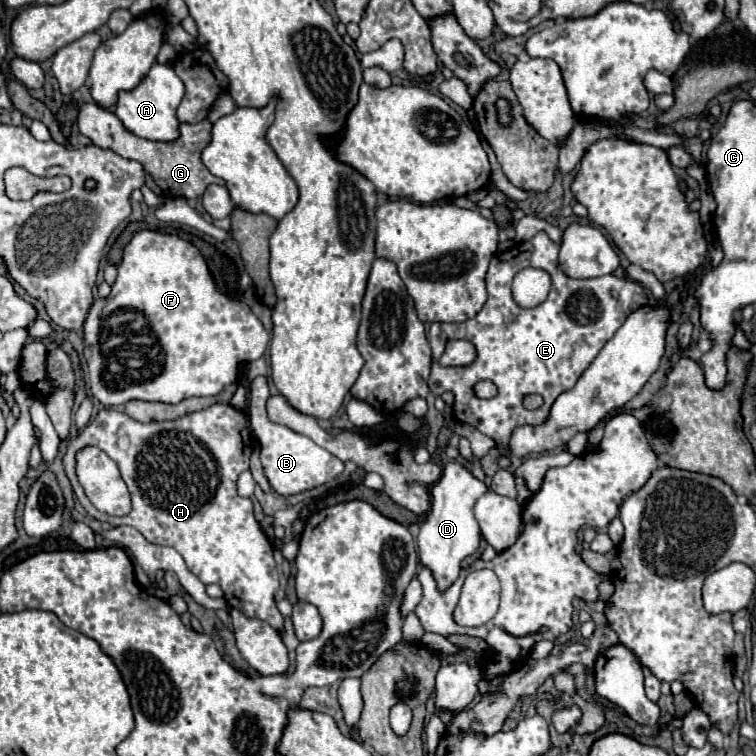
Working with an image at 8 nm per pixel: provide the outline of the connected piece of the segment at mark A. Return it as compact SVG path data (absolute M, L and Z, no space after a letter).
M154 64L148 76L136 86L136 90L124 92L116 104L116 116L124 122L126 130L132 130L136 136L156 142L174 142L180 136L180 120L176 116L178 104L184 96L184 82L176 76L172 66L168 64Z

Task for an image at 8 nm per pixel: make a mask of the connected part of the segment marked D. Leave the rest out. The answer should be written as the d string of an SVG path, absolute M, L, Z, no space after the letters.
M452 460L444 466L442 476L430 488L432 506L430 506L426 520L420 526L420 536L416 542L418 542L418 558L426 568L430 568L430 572L438 584L438 590L446 590L458 580L460 570L462 570L462 566L460 566L462 560L466 556L474 554L480 546L482 534L480 534L472 508L474 508L476 500L486 492L488 492L486 484L480 482L478 478L474 478L472 472L456 460Z

